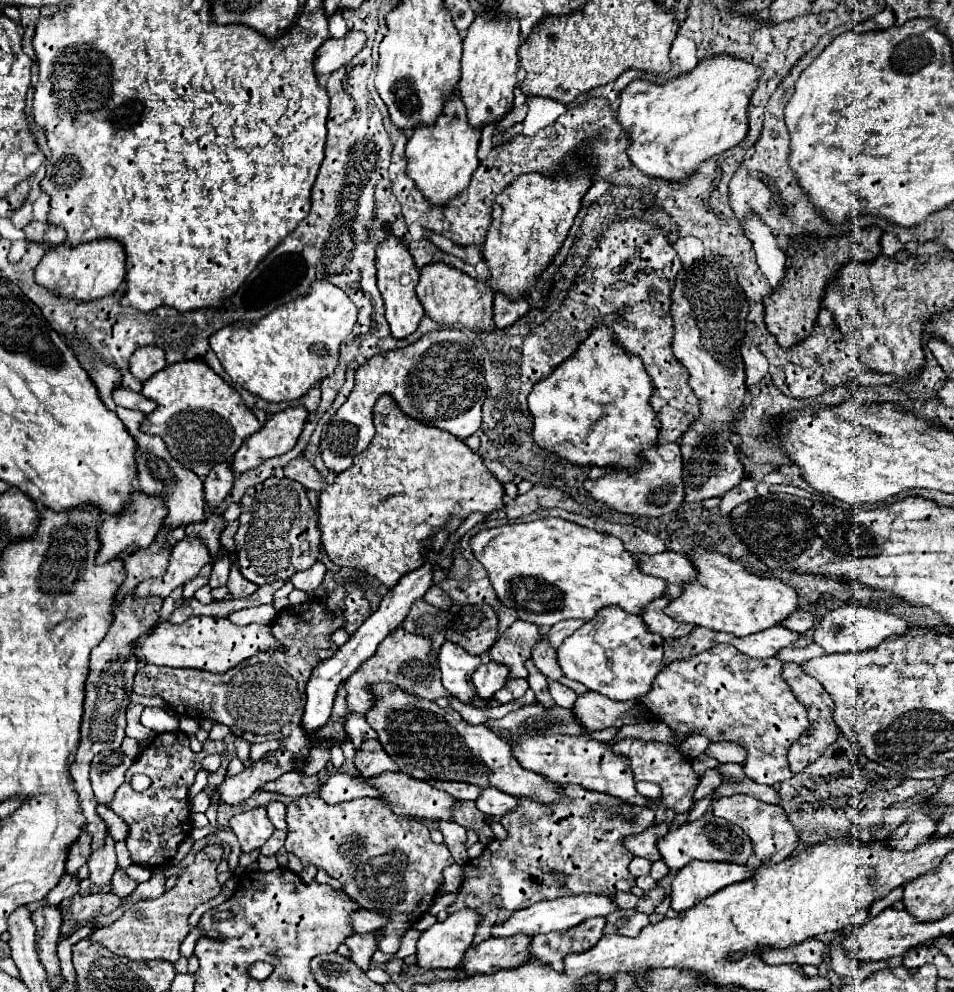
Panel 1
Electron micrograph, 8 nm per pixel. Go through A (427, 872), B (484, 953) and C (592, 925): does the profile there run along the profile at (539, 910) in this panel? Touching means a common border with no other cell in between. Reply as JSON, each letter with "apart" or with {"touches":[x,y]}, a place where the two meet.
{"A":"apart","B":{"touches":[510,935]},"C":{"touches":[569,928]}}

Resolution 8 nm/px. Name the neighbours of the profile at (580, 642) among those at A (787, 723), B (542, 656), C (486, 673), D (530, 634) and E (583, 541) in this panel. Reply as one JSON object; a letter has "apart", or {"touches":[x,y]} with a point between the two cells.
{"A":{"touches":[652,683]},"B":{"touches":[557,662]},"C":"apart","D":"apart","E":{"touches":[615,606]}}

